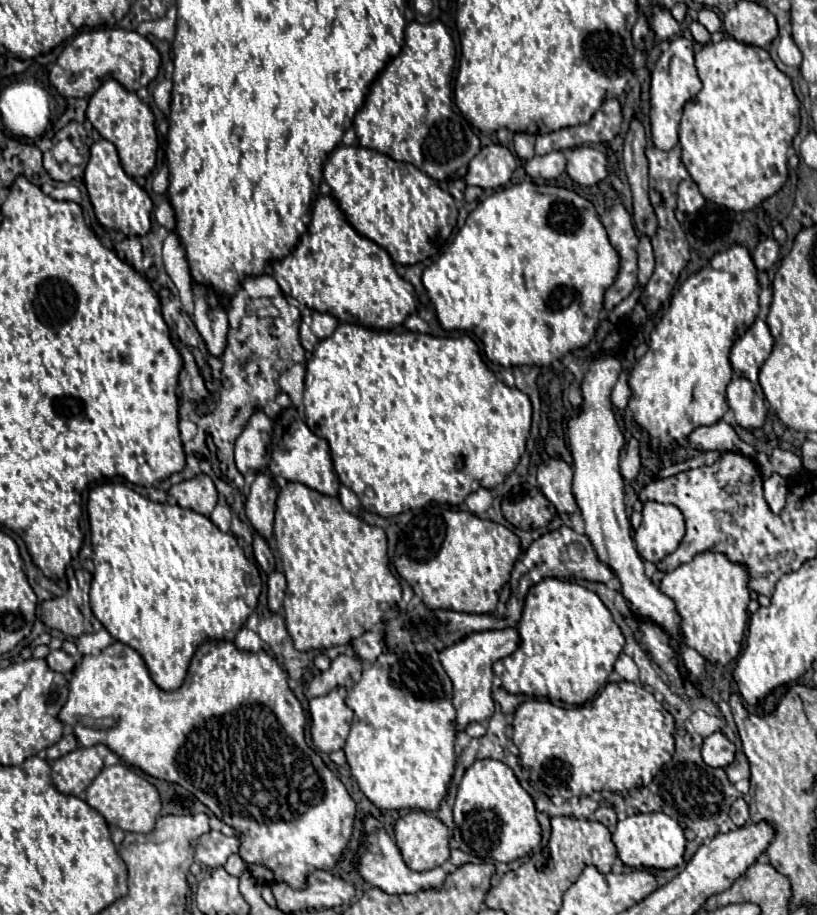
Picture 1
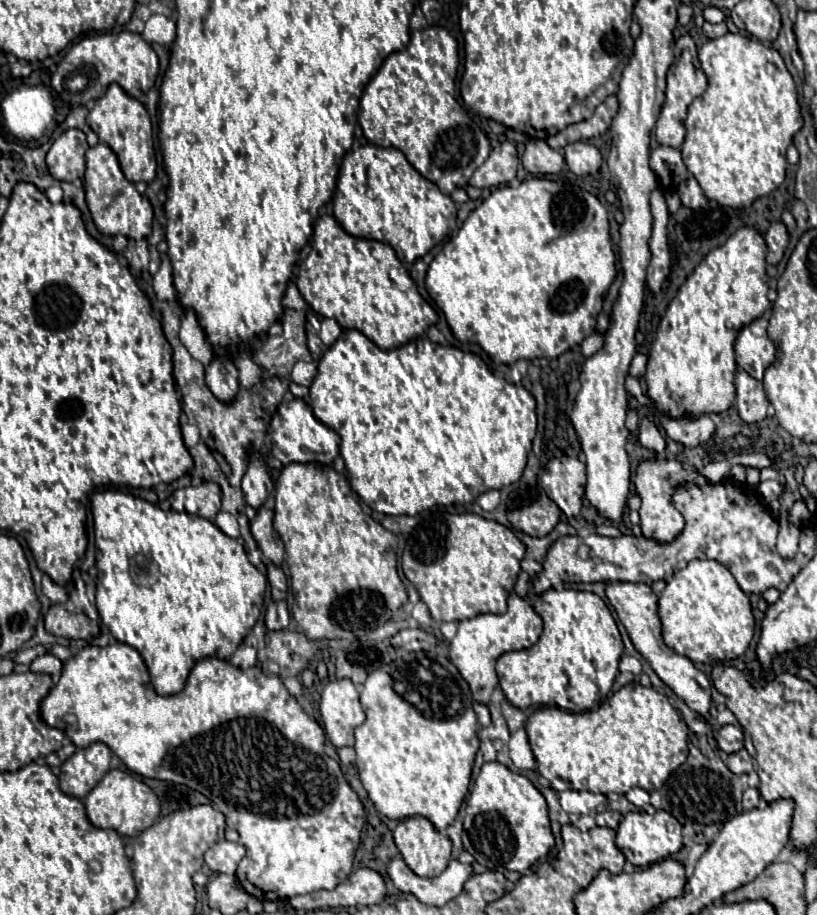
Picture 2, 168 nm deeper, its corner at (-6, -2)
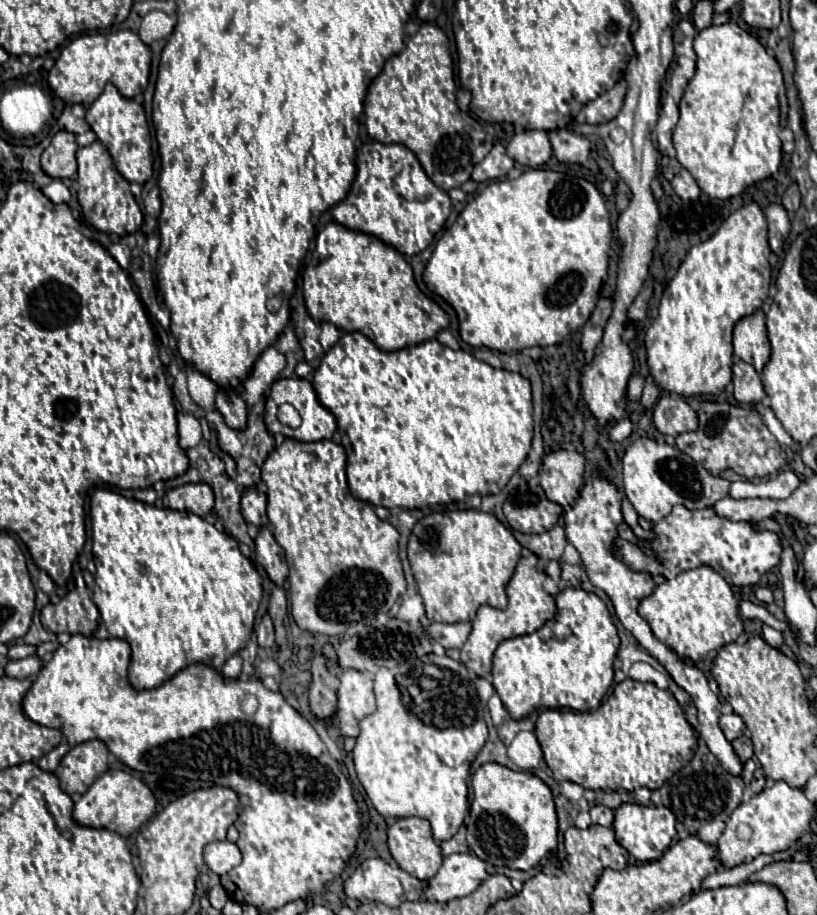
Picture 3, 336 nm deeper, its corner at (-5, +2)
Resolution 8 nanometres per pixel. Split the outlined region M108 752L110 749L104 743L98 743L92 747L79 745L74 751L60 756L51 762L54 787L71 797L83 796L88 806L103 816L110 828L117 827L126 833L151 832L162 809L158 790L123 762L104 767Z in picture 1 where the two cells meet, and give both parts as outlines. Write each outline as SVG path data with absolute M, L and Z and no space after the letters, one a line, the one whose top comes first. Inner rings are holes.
M104 743L96 746L77 746L74 751L51 762L51 777L54 787L62 794L82 797L94 778L104 767L104 759L109 754Z
M123 762L115 766L102 767L101 772L86 789L83 798L90 808L94 808L103 816L110 828L117 827L126 833L151 832L162 809L156 787Z

